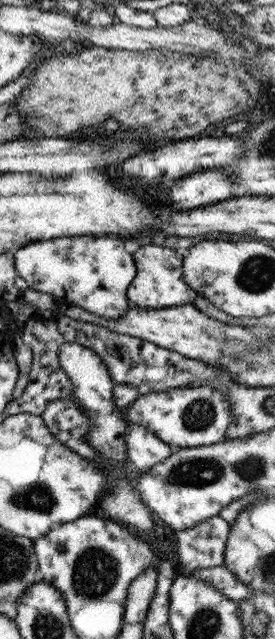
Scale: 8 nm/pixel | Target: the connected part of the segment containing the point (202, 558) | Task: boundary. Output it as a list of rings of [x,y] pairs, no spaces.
[[[214,515],[192,527],[175,531],[180,569],[192,572],[200,568],[222,567],[229,525],[218,515]]]

